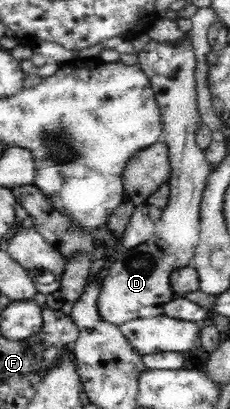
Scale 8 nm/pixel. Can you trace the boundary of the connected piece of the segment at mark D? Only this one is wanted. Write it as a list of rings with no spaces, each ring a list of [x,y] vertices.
[[[187,33],[186,38],[180,44],[161,43],[155,40],[149,43],[137,53],[138,64],[150,80],[154,90],[158,107],[160,108],[163,130],[159,142],[168,146],[171,163],[170,198],[167,205],[162,210],[161,218],[155,222],[155,232],[153,235],[128,251],[123,251],[117,261],[108,263],[110,270],[102,281],[100,294],[97,300],[97,309],[104,322],[120,326],[122,323],[132,319],[149,319],[163,314],[166,303],[169,303],[175,293],[171,288],[171,274],[173,271],[183,269],[191,265],[196,247],[200,240],[200,212],[203,199],[203,191],[207,185],[207,178],[211,173],[212,165],[207,162],[205,153],[196,143],[196,131],[202,123],[201,115],[198,111],[198,92],[195,67],[197,67],[197,56],[193,51],[191,36]]]

